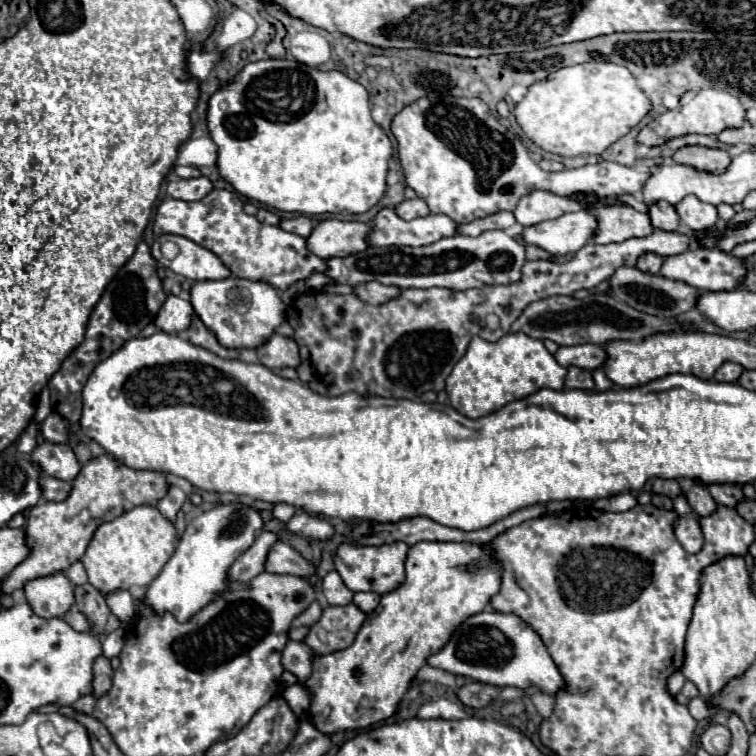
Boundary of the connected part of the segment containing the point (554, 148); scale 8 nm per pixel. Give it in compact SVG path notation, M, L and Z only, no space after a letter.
M587 62L559 68L547 80L531 84L513 114L525 136L539 148L559 156L581 156L605 152L613 142L629 134L649 110L651 102L625 66Z

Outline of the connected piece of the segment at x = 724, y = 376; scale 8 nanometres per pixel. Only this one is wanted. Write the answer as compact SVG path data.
M725 362L713 376L715 382L737 382L737 378L741 376L743 368L739 364L733 364L733 362Z

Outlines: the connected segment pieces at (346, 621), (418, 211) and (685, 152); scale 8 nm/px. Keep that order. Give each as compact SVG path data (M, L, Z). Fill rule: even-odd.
M355 604L327 606L323 616L311 626L311 632L303 638L313 652L313 656L323 656L327 652L337 652L349 648L355 640L365 614Z
M415 198L415 200L405 200L399 206L395 206L395 212L403 220L413 220L413 218L419 218L419 216L427 216L429 208L421 198Z
M683 146L673 154L673 160L677 164L689 164L695 166L699 170L709 170L709 172L723 172L729 162L731 156L727 154L727 150L719 150L719 148L707 148L707 146Z

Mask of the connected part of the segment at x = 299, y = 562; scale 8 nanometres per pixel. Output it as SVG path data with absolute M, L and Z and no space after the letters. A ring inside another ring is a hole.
M277 540L275 546L269 550L265 570L273 572L273 574L291 574L291 576L299 576L299 578L309 578L315 572L315 564L307 562L287 542Z

